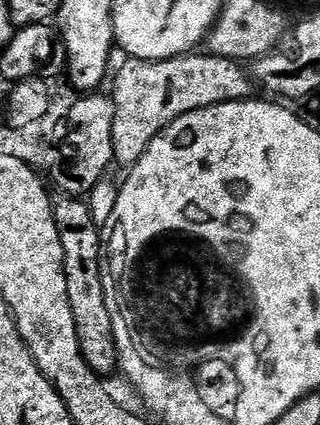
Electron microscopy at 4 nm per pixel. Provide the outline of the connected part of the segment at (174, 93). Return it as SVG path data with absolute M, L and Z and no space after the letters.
M186 55L172 57L166 61L139 61L136 59L122 60L121 70L113 81L111 96L115 107L115 121L113 123L113 159L119 166L132 167L147 151L154 137L159 136L167 126L175 123L183 115L191 111L199 111L203 107L211 107L228 101L243 101L255 89L254 82L248 72L238 62L226 57L204 55Z

